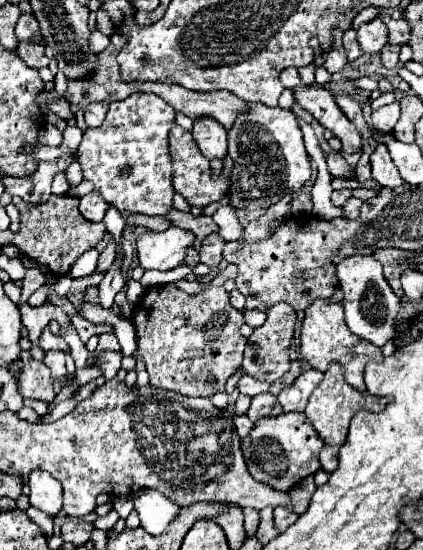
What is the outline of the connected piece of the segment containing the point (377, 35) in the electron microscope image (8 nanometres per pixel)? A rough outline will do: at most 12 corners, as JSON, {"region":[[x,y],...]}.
{"region":[[378,18],[356,28],[362,52],[380,52],[388,42]]}

